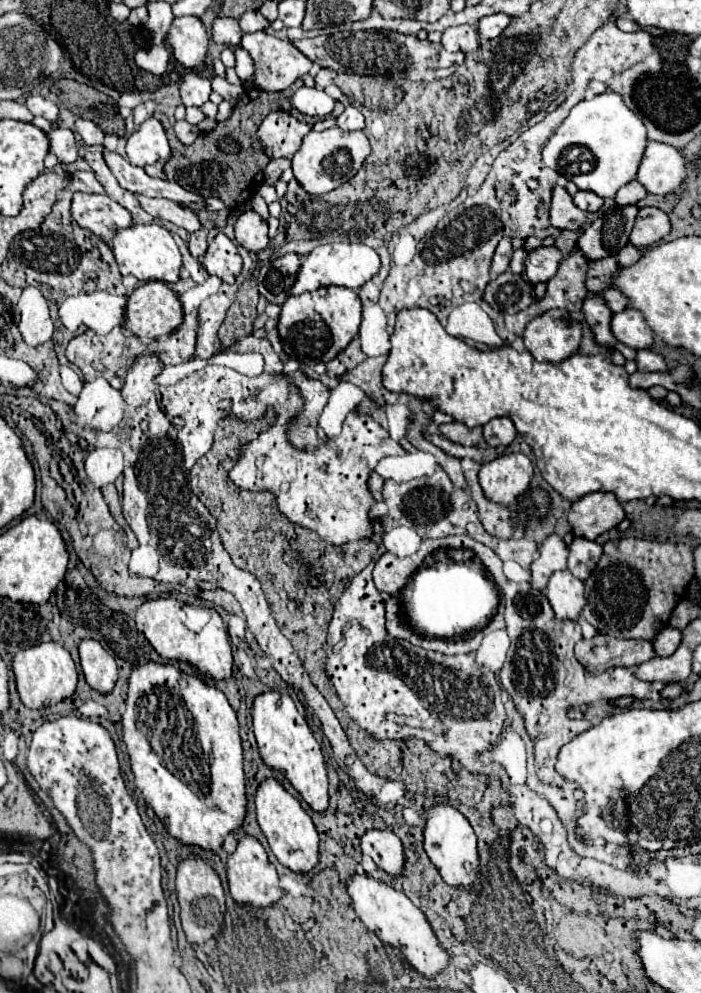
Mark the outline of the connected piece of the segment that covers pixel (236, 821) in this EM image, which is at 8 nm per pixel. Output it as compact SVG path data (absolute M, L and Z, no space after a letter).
M148 661L130 673L122 727L134 783L168 833L186 845L218 851L224 837L242 825L246 813L238 721L226 695L218 687L180 671L172 663Z

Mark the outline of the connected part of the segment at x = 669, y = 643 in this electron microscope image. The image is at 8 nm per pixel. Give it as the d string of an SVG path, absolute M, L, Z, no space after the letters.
M668 625L668 627L664 627L664 629L656 635L654 651L656 651L656 655L660 655L660 657L668 657L668 655L672 655L672 653L680 647L680 641L682 641L682 631Z

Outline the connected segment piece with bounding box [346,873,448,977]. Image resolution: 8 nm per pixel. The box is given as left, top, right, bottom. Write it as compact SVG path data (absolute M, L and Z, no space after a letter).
M358 873L348 877L346 887L352 899L352 907L356 915L362 919L362 923L370 931L374 931L384 943L392 947L402 947L402 953L416 971L420 971L424 977L434 977L448 965L448 955L440 949L436 935L430 923L426 921L424 913L402 891L396 891L392 885L386 885L380 879Z

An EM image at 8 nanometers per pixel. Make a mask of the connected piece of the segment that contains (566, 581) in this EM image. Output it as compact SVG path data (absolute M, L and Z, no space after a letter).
M568 569L556 571L546 587L546 597L558 615L558 619L578 619L584 607L584 583L576 579Z

